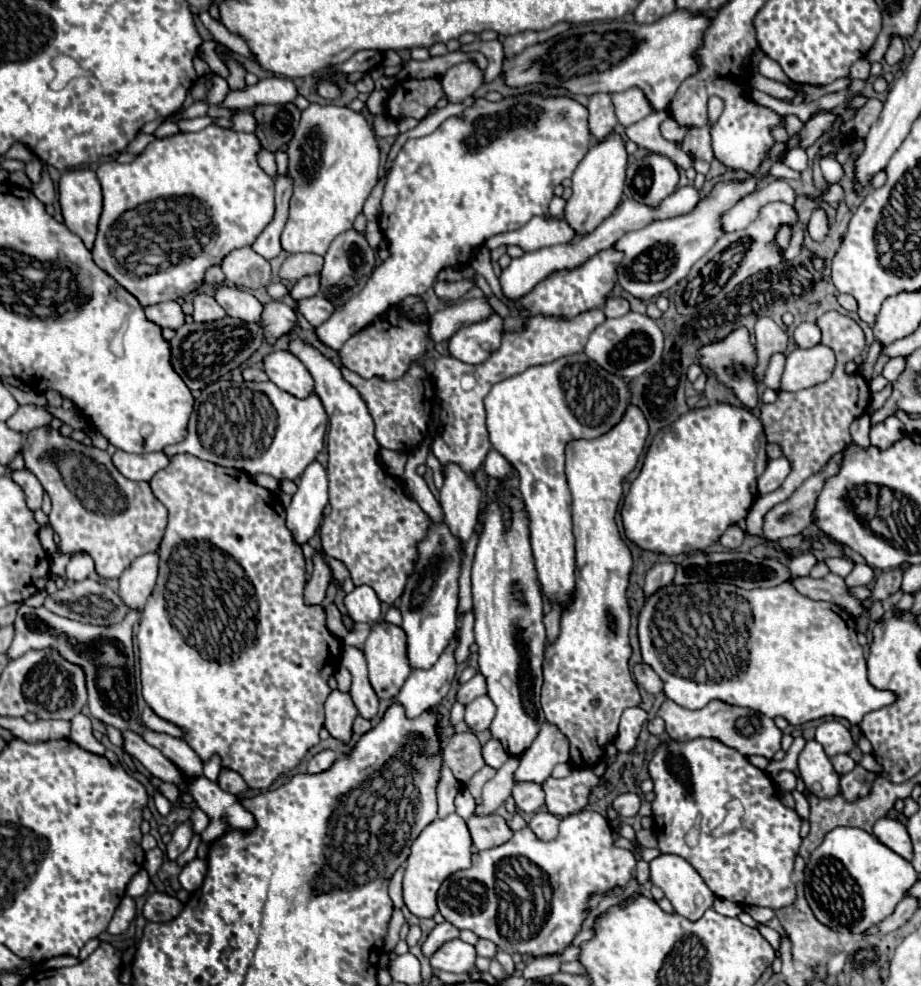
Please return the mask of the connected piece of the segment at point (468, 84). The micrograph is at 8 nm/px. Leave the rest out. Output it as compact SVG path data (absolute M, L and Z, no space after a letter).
M474 60L456 64L442 76L442 86L450 102L462 102L464 98L474 96L474 92L482 84L484 84L484 72L478 68Z

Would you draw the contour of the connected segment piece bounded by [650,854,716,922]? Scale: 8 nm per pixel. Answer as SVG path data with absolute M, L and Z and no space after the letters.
M662 854L660 858L650 862L650 876L652 876L652 884L656 884L658 888L662 888L662 892L666 894L666 898L672 902L674 912L696 922L704 916L704 912L708 908L712 908L714 904L714 894L712 890L706 886L704 878L680 856L672 856L672 854Z

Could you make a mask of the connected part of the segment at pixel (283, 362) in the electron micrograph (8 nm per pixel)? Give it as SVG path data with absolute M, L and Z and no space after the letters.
M274 350L264 358L264 370L268 378L282 390L296 398L308 398L314 394L314 378L306 366L290 352Z

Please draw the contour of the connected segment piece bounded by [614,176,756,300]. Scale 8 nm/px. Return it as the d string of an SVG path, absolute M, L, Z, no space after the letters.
M748 176L744 180L730 180L730 182L720 182L716 184L714 192L706 198L706 200L700 200L698 206L694 208L694 212L686 214L686 216L676 216L676 218L670 218L670 220L656 220L640 230L634 230L634 232L628 232L626 236L622 236L614 248L618 252L624 254L624 258L620 260L620 264L616 266L616 284L620 288L624 288L626 292L630 292L632 296L636 298L642 298L642 300L650 300L666 290L670 290L676 282L680 282L682 278L688 276L690 268L714 246L714 242L722 236L722 230L720 230L720 224L718 224L718 218L720 214L724 214L728 208L732 208L738 200L742 200L746 194L754 192L756 188L756 178Z

